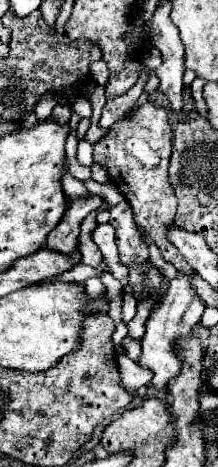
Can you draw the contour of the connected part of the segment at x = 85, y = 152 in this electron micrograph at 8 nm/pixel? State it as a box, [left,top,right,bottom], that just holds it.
[77,141,93,167]

